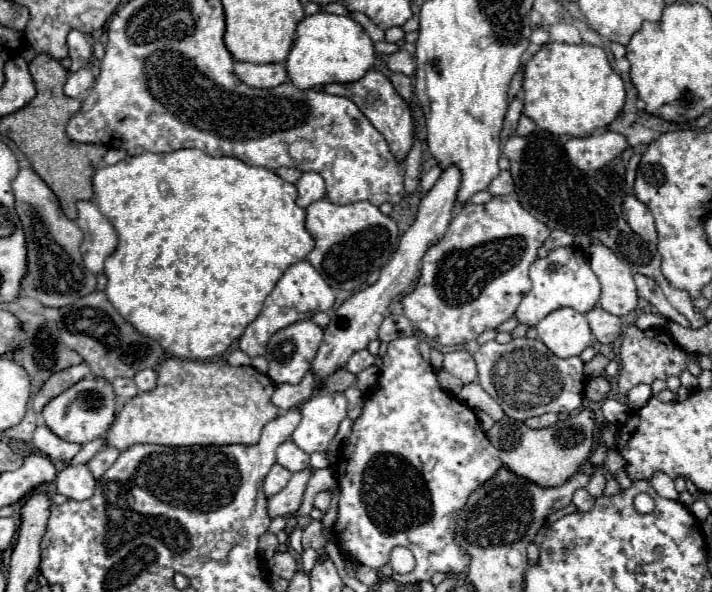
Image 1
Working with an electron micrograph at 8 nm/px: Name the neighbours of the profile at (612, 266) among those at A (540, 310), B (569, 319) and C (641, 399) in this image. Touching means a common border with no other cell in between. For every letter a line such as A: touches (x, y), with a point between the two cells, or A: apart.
A: touches (595, 275)
B: apart
C: apart

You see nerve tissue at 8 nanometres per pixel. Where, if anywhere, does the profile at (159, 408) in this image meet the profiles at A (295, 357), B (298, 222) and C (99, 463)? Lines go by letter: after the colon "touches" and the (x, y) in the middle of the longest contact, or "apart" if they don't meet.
A: touches (271, 379)
B: touches (194, 359)
C: touches (114, 447)

